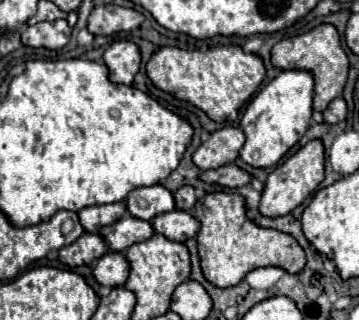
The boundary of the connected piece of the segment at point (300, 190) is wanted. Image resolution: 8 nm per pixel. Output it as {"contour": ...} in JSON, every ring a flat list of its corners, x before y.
{"contour":[[313,139,269,173,269,177,265,181,263,197,259,203,261,213,265,217,281,217,281,215,291,213,319,187,323,177,325,177,325,147,323,147,323,141]]}

